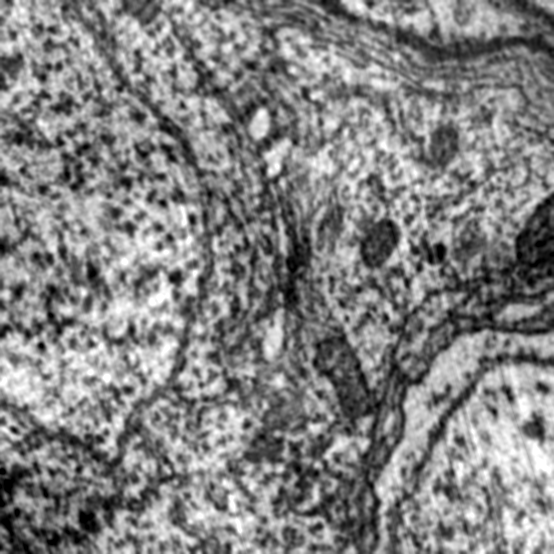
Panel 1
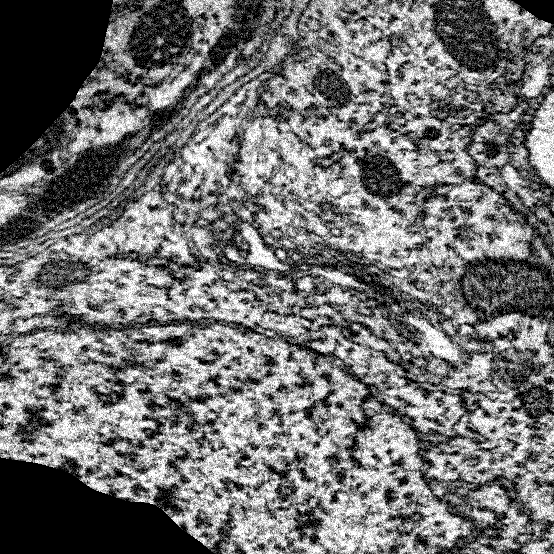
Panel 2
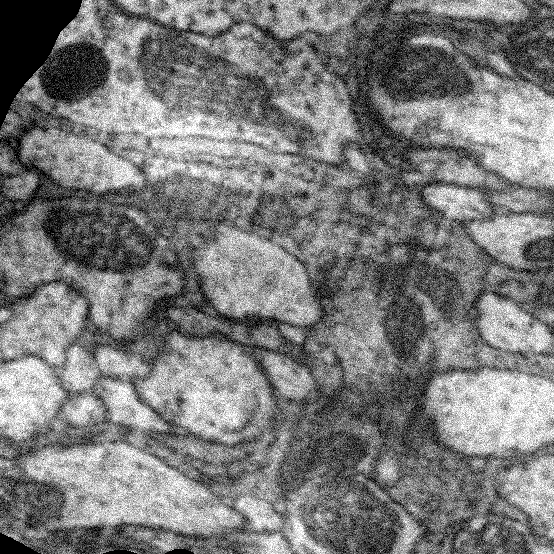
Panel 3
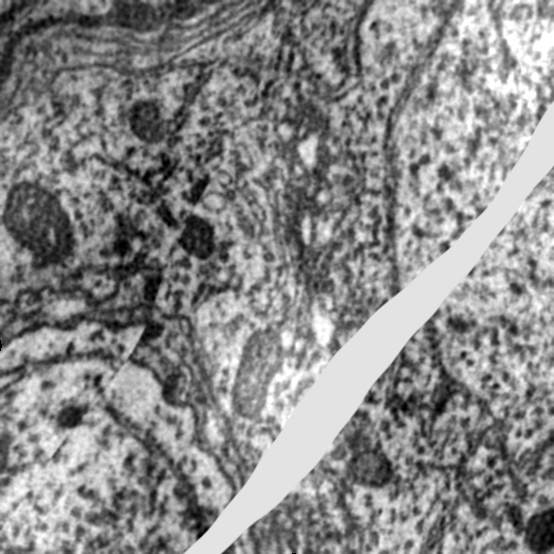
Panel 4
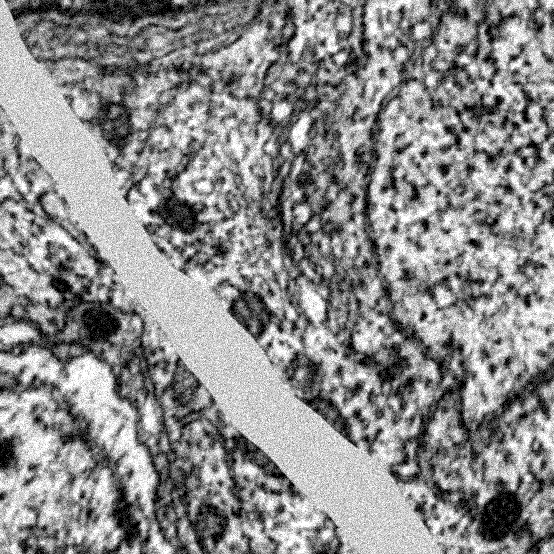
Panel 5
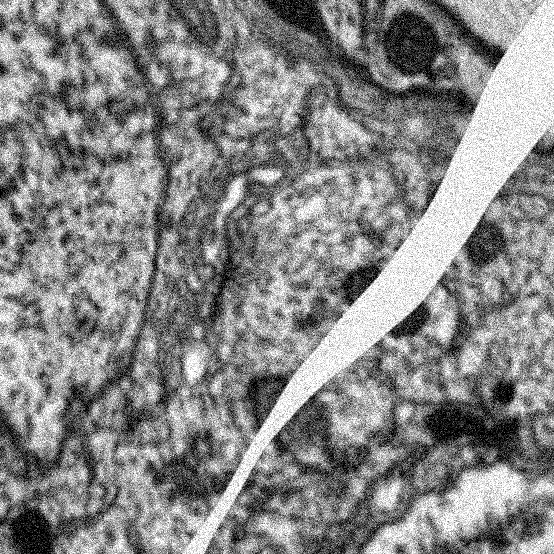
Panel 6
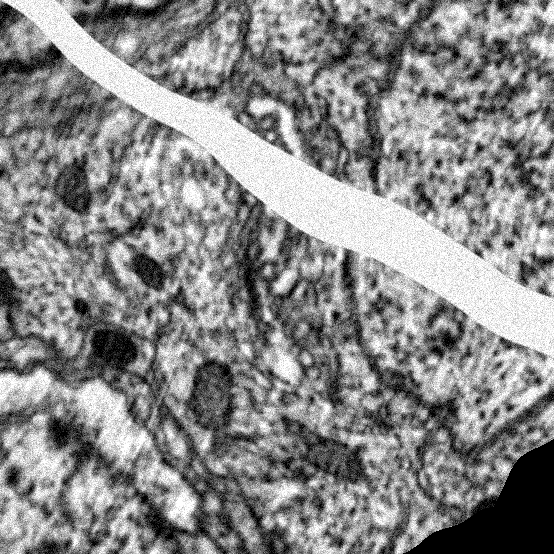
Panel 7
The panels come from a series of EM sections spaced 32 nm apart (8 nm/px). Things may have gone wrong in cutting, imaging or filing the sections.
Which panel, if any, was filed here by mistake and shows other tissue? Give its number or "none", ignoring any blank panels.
3

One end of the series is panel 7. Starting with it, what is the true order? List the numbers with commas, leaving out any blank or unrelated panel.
7, 6, 5, 4, 2, 1

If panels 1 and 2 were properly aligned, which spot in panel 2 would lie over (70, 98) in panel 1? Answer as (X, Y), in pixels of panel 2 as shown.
(104, 384)

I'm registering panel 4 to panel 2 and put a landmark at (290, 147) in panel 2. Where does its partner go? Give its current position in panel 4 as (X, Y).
(218, 113)

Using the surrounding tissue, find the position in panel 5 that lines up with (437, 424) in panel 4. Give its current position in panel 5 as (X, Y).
(395, 384)

